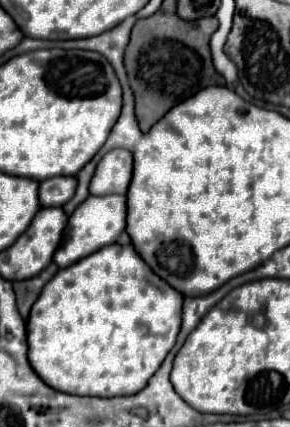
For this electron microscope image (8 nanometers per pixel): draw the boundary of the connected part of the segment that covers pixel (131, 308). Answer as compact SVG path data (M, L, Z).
M107 245L71 267L59 269L41 289L27 319L29 363L41 381L69 395L115 397L139 393L175 345L181 307L183 295L153 275L131 245Z

